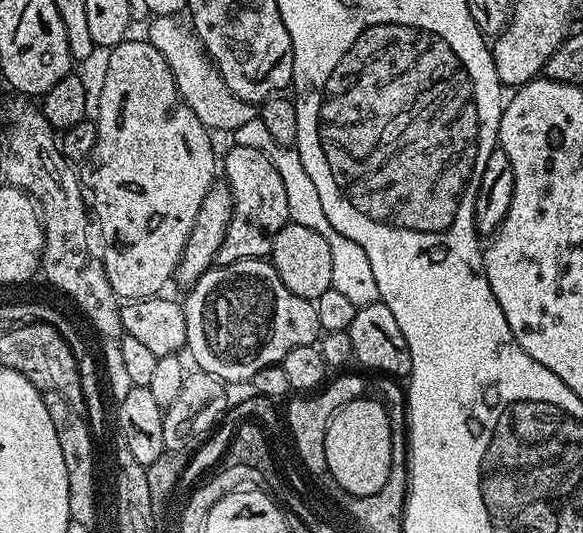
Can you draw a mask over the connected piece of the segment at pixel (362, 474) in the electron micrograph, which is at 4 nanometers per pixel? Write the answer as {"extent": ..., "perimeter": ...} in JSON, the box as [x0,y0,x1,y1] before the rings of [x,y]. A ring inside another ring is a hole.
{"extent":[325,397,391,495],"perimeter":[[[360,397],[344,403],[331,417],[325,433],[325,461],[332,477],[350,495],[377,493],[389,477],[391,463],[390,419],[378,398]]]}

